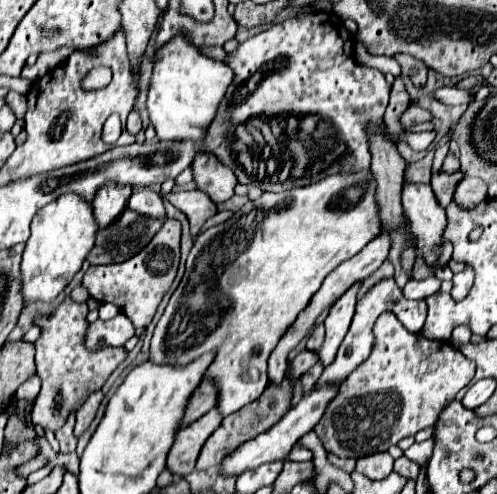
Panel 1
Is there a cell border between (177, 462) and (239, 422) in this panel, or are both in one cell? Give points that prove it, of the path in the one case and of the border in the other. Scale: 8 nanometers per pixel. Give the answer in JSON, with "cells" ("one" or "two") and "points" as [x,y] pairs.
{"cells":"two","points":[[196,469],[196,463],[205,442],[221,426],[224,417]]}

